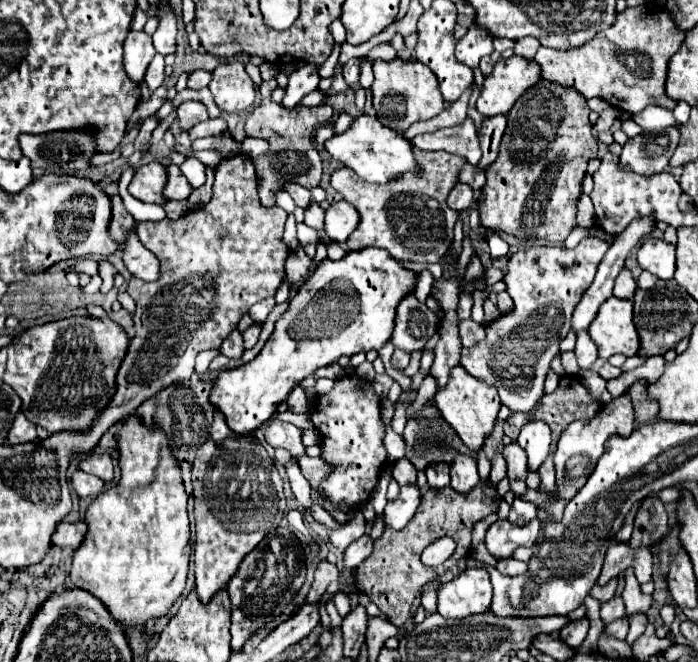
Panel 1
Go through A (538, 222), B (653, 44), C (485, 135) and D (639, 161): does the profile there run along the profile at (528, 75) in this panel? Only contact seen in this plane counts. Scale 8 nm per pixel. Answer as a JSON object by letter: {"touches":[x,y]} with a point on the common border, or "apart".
{"A":{"touches":[521,95]},"B":{"touches":[538,66]},"C":{"touches":[495,115]},"D":"apart"}

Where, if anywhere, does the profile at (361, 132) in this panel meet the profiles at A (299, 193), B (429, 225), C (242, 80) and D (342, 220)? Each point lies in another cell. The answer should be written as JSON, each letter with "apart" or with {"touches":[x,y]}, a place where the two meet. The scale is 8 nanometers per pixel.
{"A":"apart","B":{"touches":[391,178]},"C":"apart","D":"apart"}

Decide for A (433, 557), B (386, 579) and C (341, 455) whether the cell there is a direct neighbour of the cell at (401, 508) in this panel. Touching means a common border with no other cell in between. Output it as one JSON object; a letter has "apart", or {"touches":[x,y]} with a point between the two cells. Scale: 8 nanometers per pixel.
{"A":"apart","B":{"touches":[409,520]},"C":"apart"}

